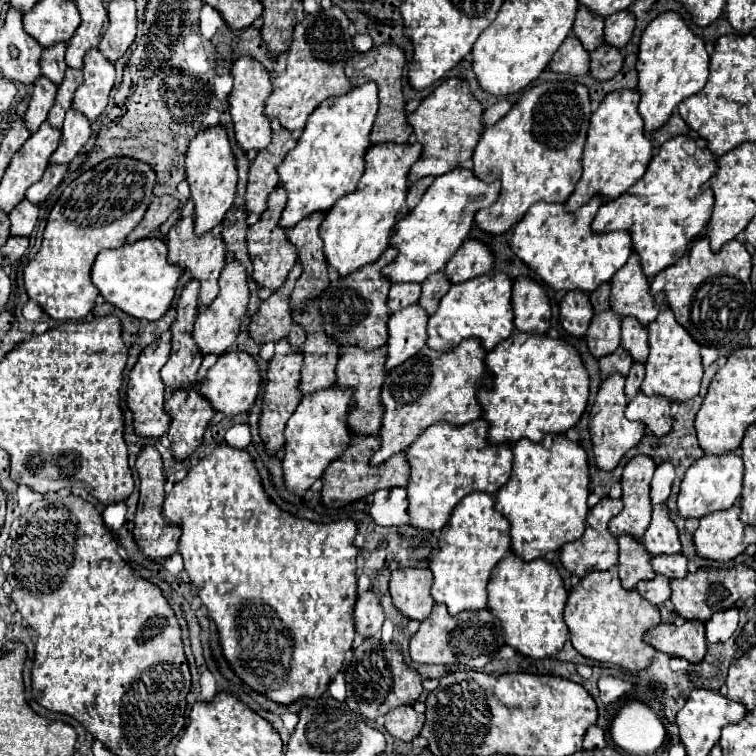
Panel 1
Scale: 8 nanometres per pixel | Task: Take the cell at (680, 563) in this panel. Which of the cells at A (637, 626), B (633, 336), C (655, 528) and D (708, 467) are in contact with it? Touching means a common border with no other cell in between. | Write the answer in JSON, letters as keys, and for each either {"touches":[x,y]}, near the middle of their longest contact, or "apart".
{"A":"apart","B":"apart","C":{"touches":[666,553]},"D":"apart"}

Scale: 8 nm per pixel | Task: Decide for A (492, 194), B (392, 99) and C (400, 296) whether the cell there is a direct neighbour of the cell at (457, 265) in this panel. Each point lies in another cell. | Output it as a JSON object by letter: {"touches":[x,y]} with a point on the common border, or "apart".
{"A":{"touches":[454,253]},"B":"apart","C":"apart"}

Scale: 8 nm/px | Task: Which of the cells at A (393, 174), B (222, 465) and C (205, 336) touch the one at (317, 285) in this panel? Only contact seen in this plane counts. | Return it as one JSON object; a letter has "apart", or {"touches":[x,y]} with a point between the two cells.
{"A":{"touches":[322,240]},"B":"apart","C":"apart"}

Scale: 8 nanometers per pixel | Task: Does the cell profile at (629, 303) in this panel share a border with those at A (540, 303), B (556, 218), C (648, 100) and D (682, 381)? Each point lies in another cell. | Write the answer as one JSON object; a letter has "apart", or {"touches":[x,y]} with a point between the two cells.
{"A":"apart","B":{"touches":[622,266]},"C":"apart","D":{"touches":[654,318]}}

